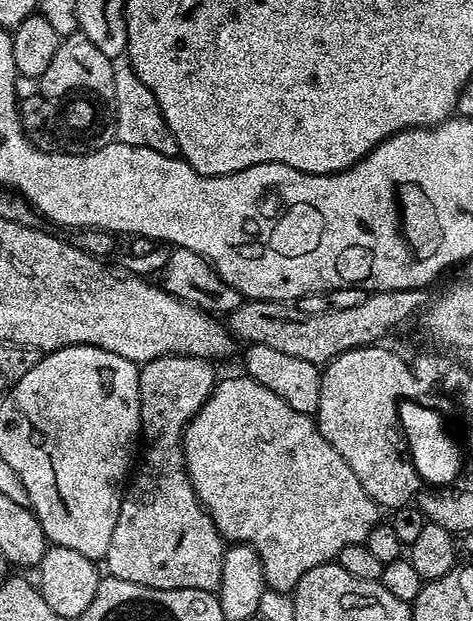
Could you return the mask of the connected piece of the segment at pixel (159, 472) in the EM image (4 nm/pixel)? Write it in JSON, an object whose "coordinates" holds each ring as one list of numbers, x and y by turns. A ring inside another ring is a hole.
{"coordinates":[[165,355,141,364,138,373,142,418,140,439,144,447,146,443,147,451,142,464,140,459,125,488,120,517,116,517,116,530,112,532,112,545,108,545,104,566,110,570,107,572,113,578,132,581,136,585,148,585,152,589,218,590,227,544,192,489,182,452,182,435,186,431,186,425,192,421,192,417,196,417,204,401,208,401,208,397,214,392,214,367,211,360,191,355]]}

